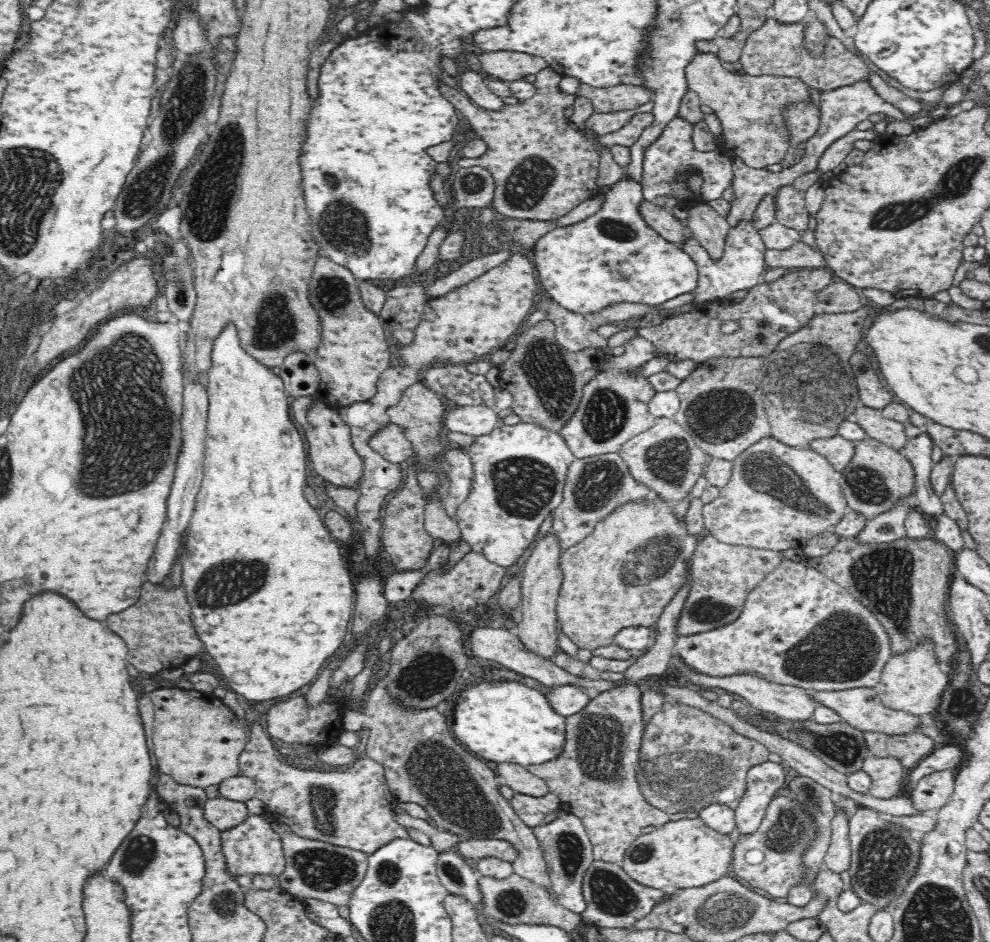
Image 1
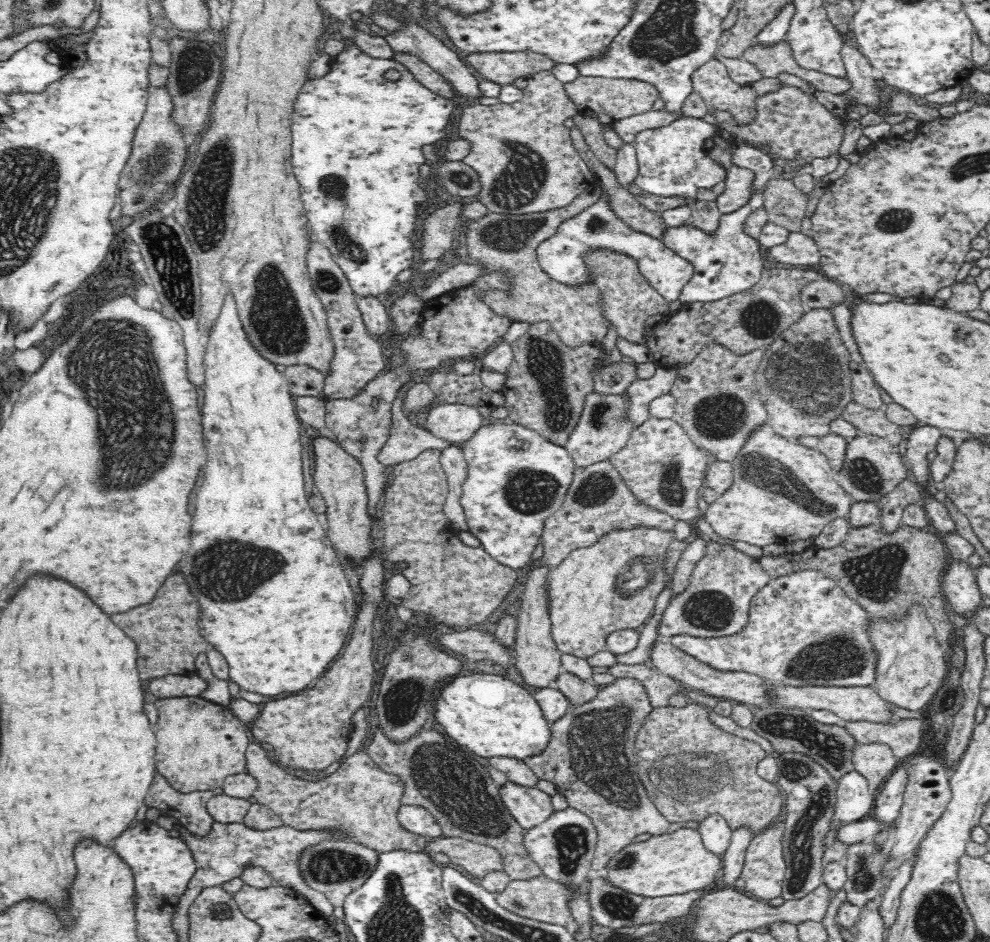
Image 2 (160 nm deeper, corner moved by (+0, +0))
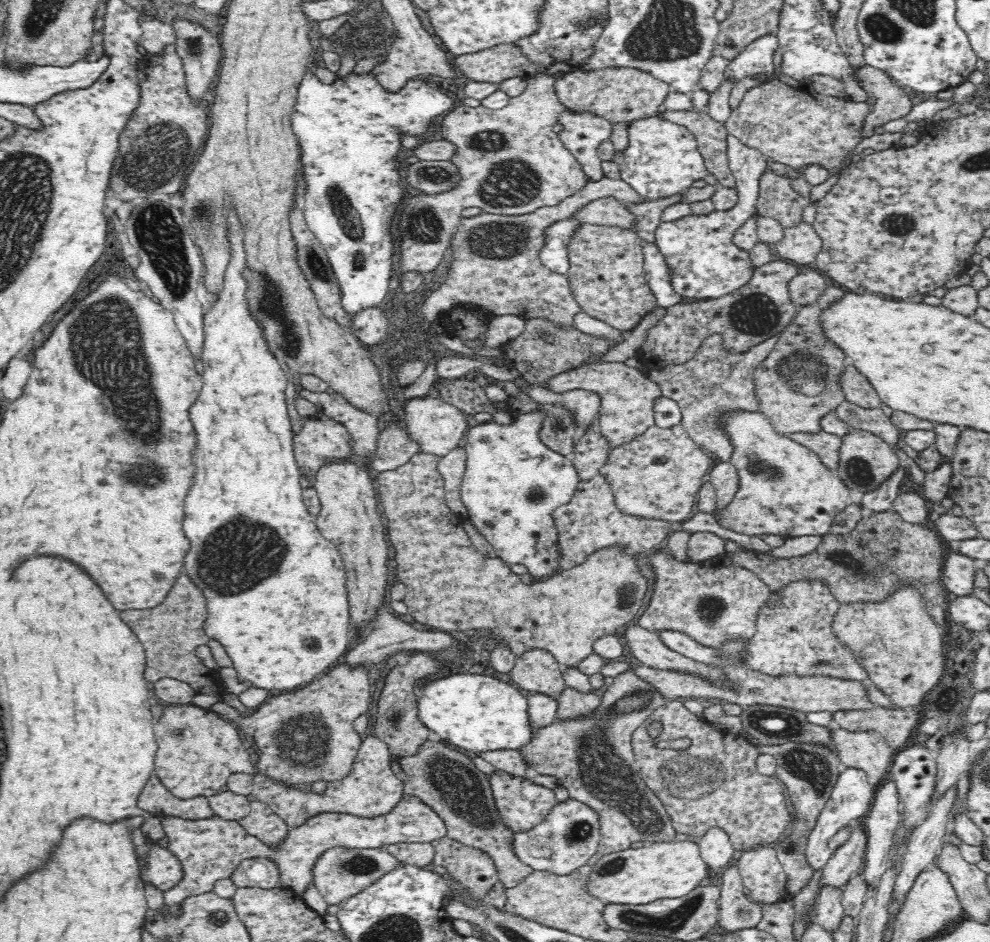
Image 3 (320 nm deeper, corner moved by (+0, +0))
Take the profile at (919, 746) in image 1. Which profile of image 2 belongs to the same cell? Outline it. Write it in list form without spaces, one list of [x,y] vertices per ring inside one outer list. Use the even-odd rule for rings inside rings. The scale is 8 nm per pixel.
[[[892,718],[888,722],[874,722],[868,720],[852,720],[843,722],[843,726],[857,742],[883,742],[887,744],[899,760],[912,757],[922,744],[922,719],[920,718]]]

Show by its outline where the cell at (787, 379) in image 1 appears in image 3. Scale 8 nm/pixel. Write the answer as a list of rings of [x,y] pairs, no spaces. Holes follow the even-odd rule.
[[[805,305],[802,306],[800,311],[797,313],[794,318],[794,322],[788,325],[779,336],[778,342],[775,344],[773,351],[762,361],[762,364],[758,366],[754,373],[754,387],[756,398],[758,399],[758,404],[760,407],[760,412],[770,421],[773,430],[778,434],[789,436],[791,433],[806,433],[806,434],[816,434],[821,432],[821,426],[819,423],[821,422],[822,416],[828,414],[829,412],[833,412],[834,408],[838,406],[842,401],[845,400],[844,391],[840,388],[839,380],[842,374],[842,370],[844,368],[844,351],[840,349],[840,347],[836,347],[836,345],[830,343],[826,337],[824,337],[824,331],[822,331],[822,325],[820,325],[820,308],[814,305]]]

